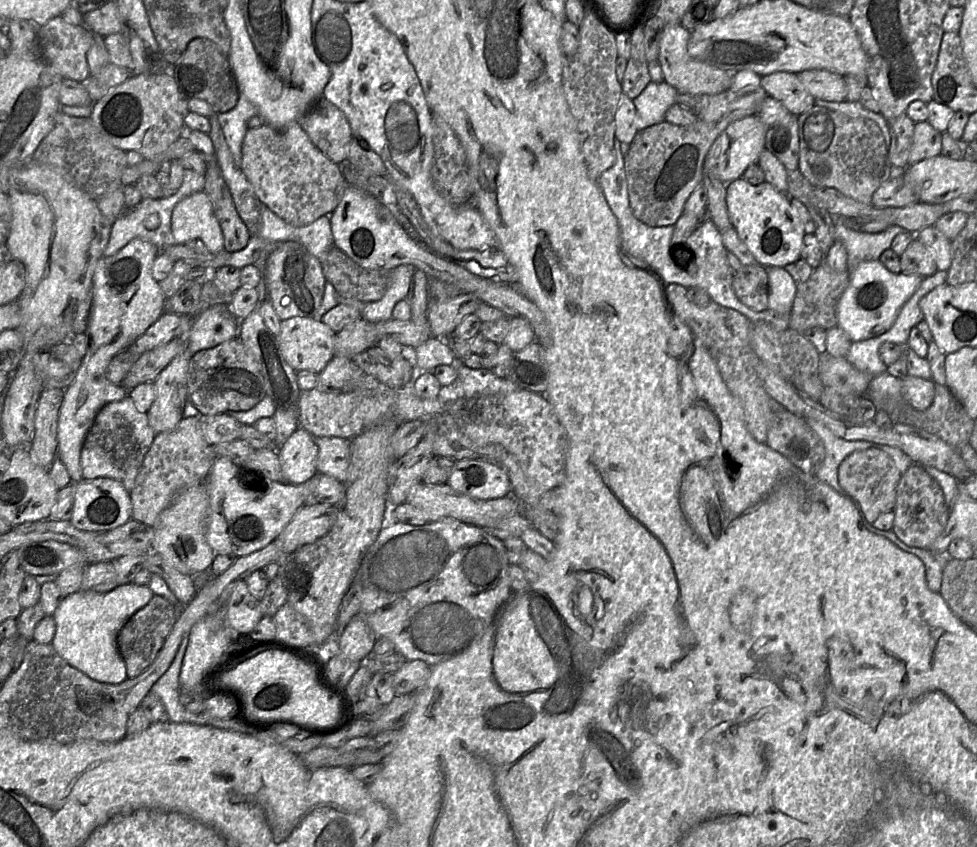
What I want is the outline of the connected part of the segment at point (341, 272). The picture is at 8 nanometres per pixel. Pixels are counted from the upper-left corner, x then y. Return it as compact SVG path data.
M336 246L329 250L326 259L321 264L326 281L330 282L341 296L354 298L364 303L377 301L383 297L388 287L389 270L364 268Z

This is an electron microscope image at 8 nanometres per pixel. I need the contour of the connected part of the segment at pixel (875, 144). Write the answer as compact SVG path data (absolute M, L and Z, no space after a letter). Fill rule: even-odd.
M813 106L798 116L800 155L798 169L814 187L834 188L843 195L864 204L871 204L874 192L890 178L889 162L884 136L878 125L869 119L852 118L823 106Z

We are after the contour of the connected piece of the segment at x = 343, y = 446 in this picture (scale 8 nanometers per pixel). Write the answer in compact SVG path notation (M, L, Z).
M314 437L318 448L317 472L345 482L350 464L351 439Z

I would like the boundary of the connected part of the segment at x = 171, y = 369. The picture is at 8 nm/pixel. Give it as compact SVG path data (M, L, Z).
M184 342L183 348L153 382L155 399L147 411L147 417L155 434L173 430L182 420L192 356Z

